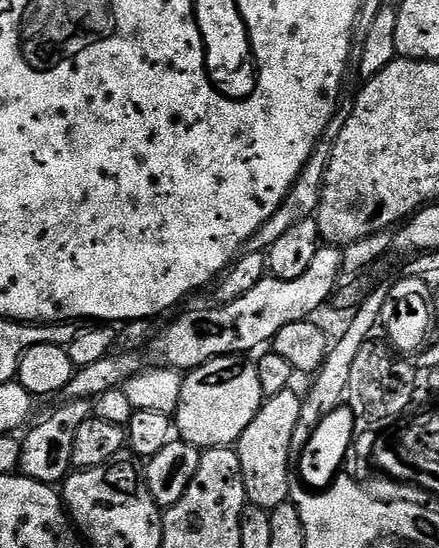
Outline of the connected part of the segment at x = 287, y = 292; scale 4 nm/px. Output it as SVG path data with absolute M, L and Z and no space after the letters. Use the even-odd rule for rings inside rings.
M337 246L318 247L311 266L299 278L278 280L264 278L257 286L247 290L242 297L229 303L218 303L206 312L185 312L165 329L158 331L147 345L152 363L166 368L176 368L182 374L203 366L220 356L253 354L268 345L291 322L308 320L320 307L328 305L342 279L341 258L343 252ZM260 344L265 344L261 345ZM254 351L254 352L253 352ZM253 352L253 353L249 353Z

